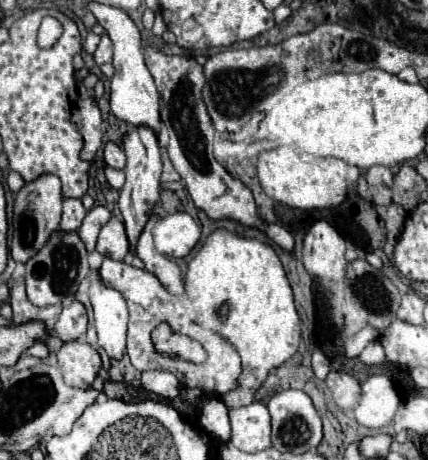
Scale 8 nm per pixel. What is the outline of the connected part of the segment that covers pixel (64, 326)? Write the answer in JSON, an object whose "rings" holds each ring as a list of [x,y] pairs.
{"rings":[[[68,300],[56,322],[54,332],[62,342],[72,342],[86,334],[86,324],[88,324],[88,318],[86,318],[84,306],[78,300]]]}

